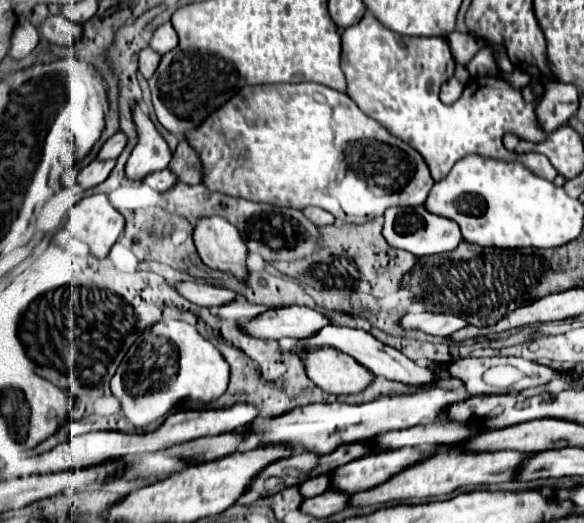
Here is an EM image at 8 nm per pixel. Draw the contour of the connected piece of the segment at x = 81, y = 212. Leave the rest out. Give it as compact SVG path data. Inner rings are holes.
M94 194L68 210L68 222L60 232L56 232L54 242L62 242L66 234L76 236L90 248L92 256L106 258L122 228L124 218L108 202L106 194Z

